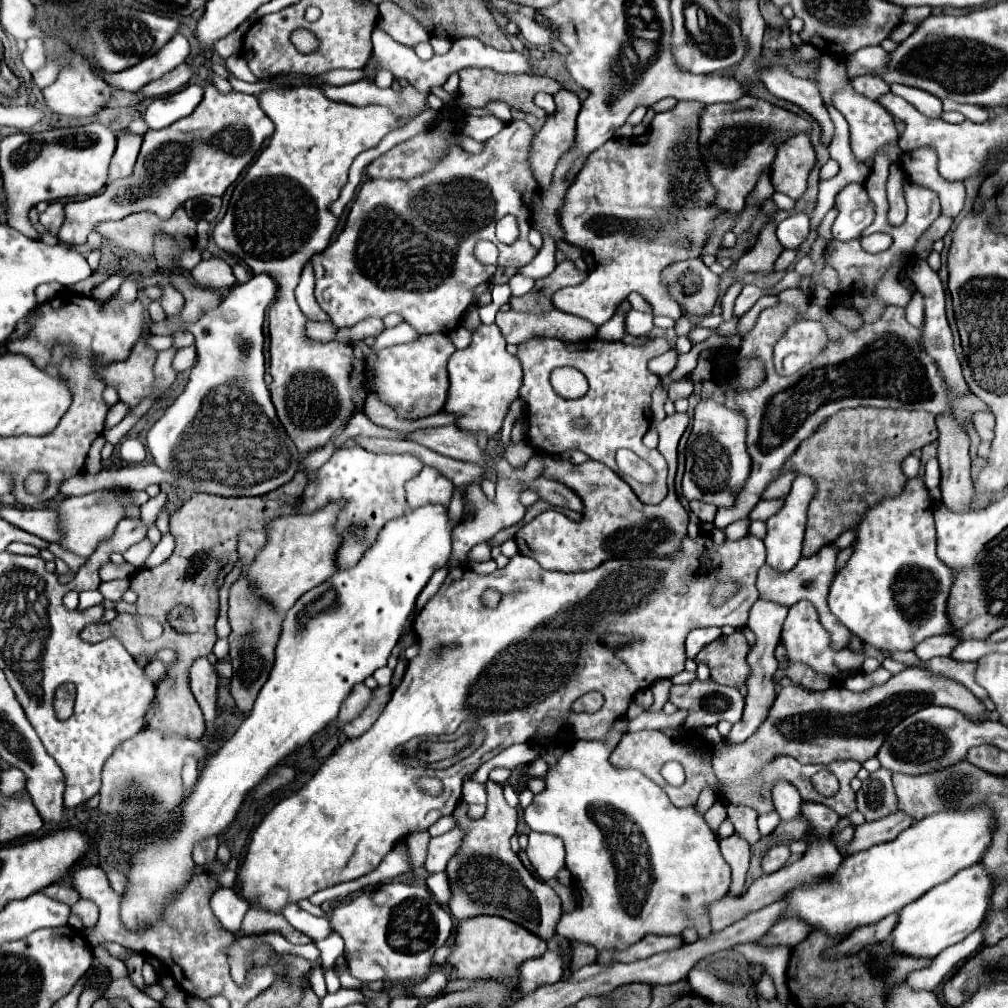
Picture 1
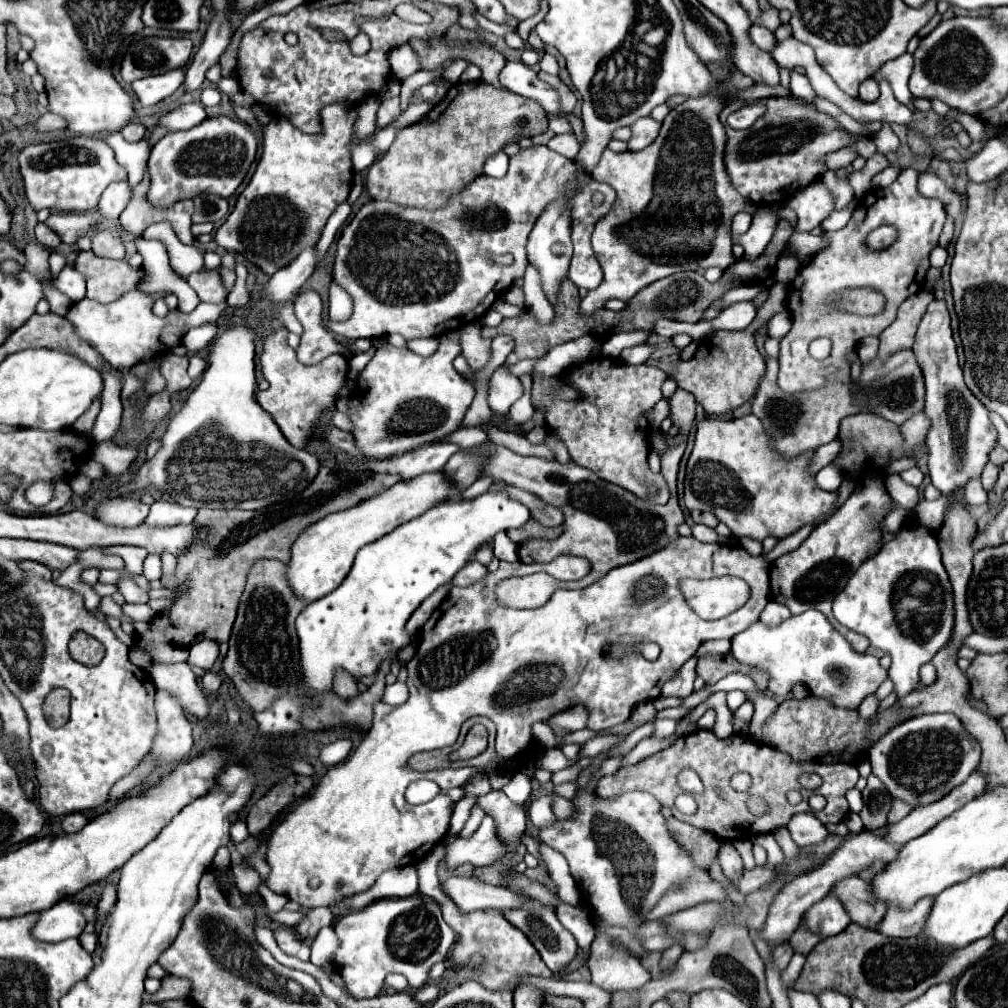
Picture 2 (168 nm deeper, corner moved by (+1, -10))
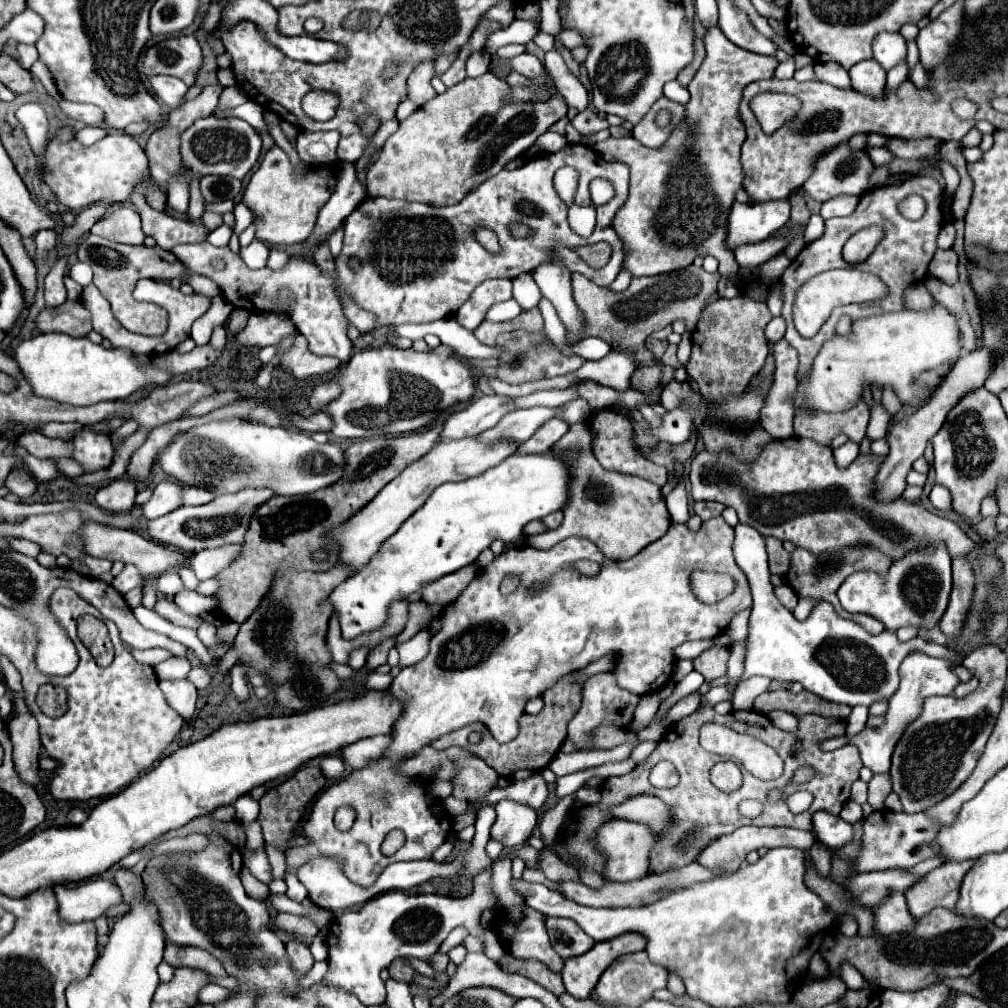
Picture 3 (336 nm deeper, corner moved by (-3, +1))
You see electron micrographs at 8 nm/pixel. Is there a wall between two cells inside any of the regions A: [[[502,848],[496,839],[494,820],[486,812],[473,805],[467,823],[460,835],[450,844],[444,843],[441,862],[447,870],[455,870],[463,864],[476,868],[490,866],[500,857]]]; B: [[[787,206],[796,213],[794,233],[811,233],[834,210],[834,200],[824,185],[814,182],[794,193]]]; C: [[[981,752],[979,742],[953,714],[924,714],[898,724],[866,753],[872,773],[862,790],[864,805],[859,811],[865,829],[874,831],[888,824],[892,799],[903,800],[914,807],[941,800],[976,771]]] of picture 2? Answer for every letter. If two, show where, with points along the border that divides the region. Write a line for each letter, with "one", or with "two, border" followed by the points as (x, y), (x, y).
A: two, border (485, 814), (476, 830), (468, 836), (459, 835)
B: one
C: two, border (872, 772), (884, 785), (892, 798)

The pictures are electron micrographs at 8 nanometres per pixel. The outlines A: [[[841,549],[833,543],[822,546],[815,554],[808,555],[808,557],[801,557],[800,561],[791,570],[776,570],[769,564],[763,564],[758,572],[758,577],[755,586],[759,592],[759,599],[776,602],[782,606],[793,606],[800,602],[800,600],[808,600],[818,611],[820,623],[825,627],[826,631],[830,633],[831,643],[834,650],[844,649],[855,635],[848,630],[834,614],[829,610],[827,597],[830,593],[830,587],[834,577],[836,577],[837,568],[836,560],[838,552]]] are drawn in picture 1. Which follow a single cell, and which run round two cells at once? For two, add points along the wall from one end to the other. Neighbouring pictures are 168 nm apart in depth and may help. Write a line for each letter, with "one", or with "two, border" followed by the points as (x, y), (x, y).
A: one

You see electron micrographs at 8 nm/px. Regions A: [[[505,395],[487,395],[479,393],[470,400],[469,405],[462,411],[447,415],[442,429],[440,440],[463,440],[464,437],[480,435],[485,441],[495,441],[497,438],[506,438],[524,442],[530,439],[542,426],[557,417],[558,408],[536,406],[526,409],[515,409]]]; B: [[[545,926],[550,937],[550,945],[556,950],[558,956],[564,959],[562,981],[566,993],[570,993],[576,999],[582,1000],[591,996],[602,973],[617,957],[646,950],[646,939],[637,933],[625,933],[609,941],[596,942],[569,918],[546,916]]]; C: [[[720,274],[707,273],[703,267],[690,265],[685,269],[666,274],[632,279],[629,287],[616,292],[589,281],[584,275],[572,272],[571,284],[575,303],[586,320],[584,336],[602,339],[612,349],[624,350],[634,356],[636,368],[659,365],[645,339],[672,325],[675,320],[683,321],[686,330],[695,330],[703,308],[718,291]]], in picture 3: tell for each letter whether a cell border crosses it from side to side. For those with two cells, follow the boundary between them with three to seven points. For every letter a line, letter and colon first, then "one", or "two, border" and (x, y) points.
A: two, border (515, 409), (503, 416), (496, 425), (488, 428), (481, 434)
B: two, border (596, 942), (586, 952), (564, 960)
C: one

